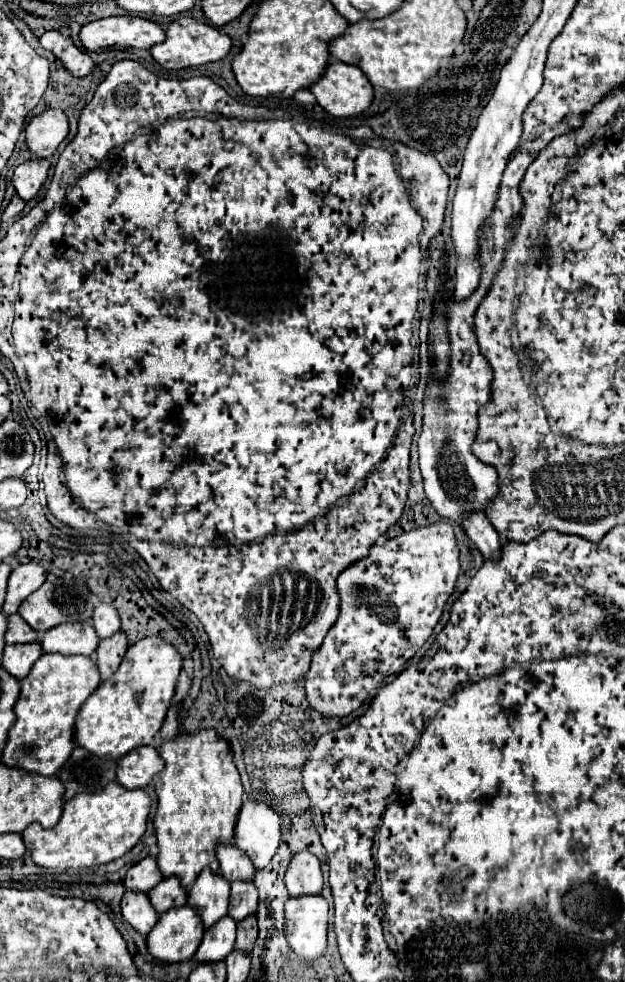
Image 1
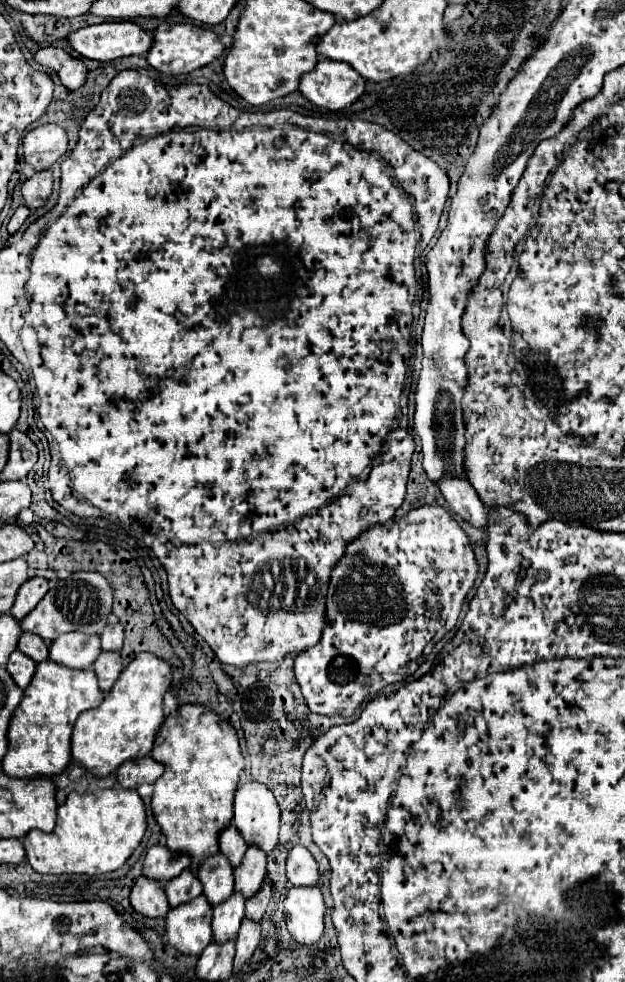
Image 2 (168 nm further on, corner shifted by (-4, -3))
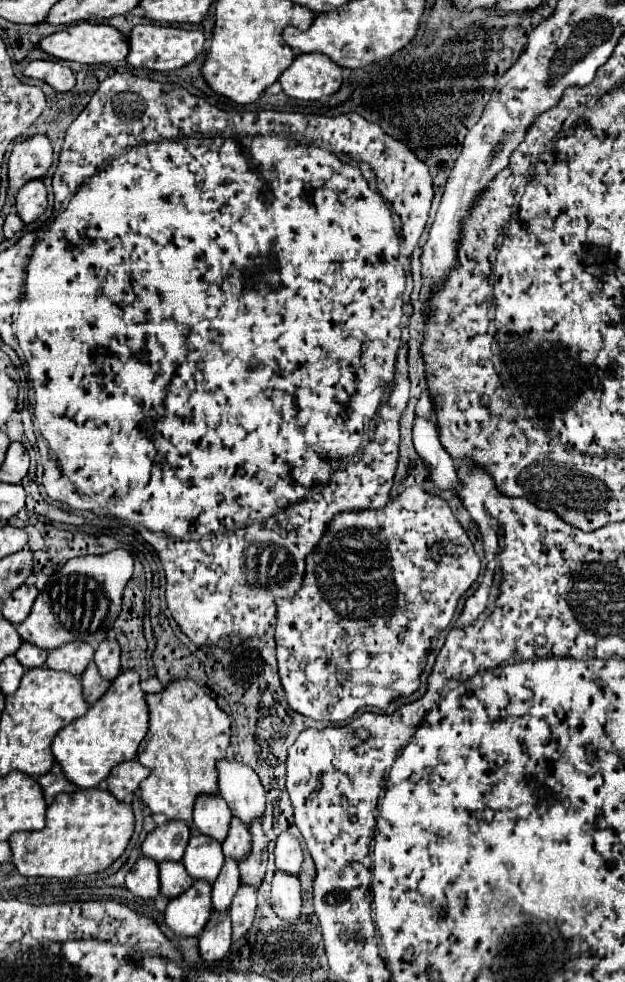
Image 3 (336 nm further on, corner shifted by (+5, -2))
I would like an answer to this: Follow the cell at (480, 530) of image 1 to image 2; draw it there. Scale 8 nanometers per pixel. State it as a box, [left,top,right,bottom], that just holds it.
[437,474,487,530]

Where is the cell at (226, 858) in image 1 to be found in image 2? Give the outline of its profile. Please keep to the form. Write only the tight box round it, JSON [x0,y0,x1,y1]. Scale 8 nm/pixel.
[219,822,247,868]

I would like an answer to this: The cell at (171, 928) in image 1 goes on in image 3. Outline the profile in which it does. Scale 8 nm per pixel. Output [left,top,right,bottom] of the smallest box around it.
[164,881,212,937]

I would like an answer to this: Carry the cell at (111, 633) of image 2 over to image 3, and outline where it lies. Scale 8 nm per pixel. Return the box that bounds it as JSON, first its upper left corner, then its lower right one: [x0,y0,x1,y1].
[94,639,120,681]

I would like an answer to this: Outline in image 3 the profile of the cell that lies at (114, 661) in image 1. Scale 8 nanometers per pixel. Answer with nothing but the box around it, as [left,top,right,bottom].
[82,661,110,705]

